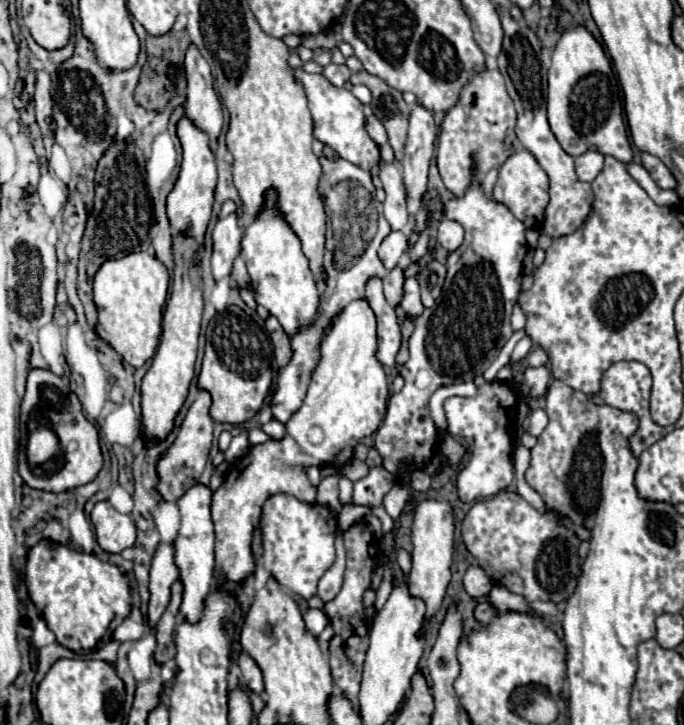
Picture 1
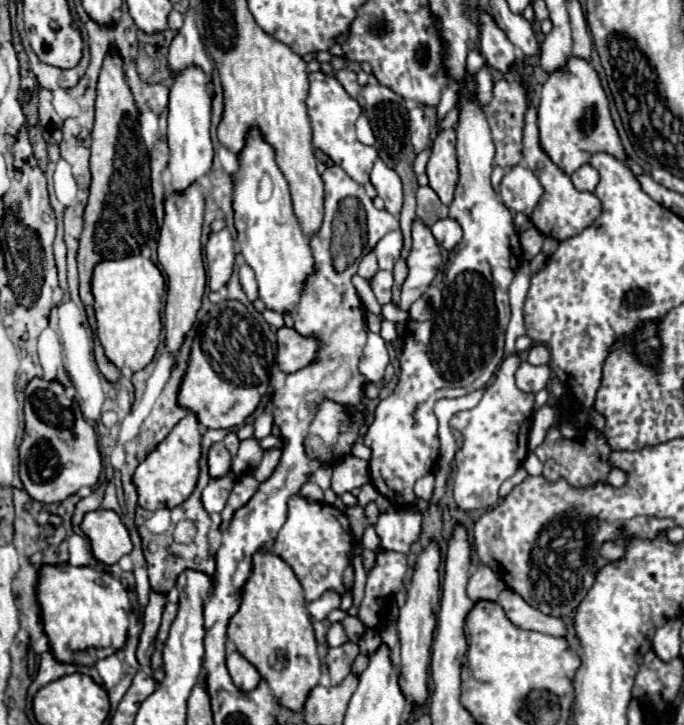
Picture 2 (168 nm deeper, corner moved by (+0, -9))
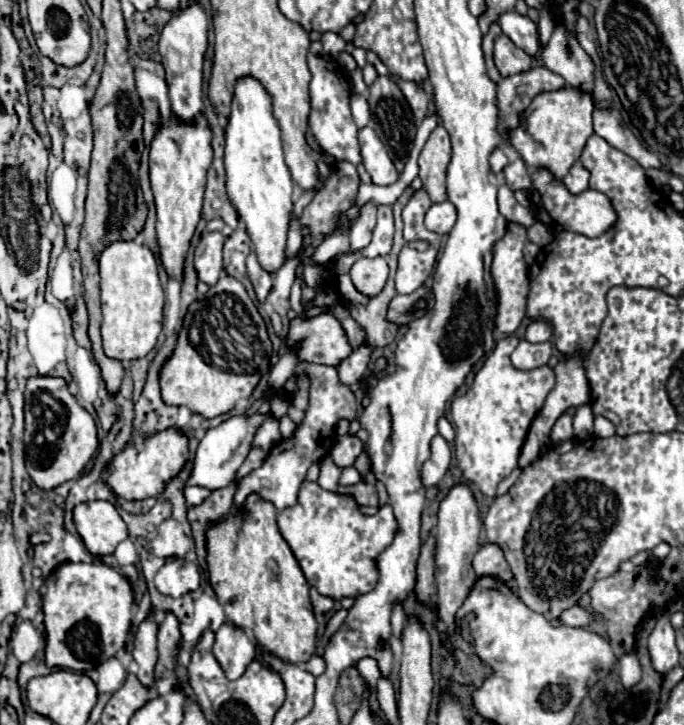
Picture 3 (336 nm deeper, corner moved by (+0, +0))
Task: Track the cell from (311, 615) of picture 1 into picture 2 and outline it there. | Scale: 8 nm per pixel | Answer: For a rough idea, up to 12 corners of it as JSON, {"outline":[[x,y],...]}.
{"outline":[[355,641],[333,649],[323,643],[331,685],[349,675],[359,655]]}

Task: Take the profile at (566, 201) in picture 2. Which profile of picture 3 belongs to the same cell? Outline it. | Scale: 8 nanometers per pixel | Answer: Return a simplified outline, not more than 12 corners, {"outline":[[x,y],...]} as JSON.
{"outline":[[547,168],[531,176],[531,212],[553,234],[589,238],[615,222],[611,200],[571,194]]}

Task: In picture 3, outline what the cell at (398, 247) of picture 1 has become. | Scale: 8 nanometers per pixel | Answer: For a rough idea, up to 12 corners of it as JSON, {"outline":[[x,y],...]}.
{"outline":[[391,206],[377,208],[373,240],[361,254],[387,256],[393,246]]}

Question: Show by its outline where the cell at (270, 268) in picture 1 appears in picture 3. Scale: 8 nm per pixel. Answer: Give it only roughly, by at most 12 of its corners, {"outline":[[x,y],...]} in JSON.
{"outline":[[235,86],[227,194],[261,268],[287,262],[293,180],[271,98]]}

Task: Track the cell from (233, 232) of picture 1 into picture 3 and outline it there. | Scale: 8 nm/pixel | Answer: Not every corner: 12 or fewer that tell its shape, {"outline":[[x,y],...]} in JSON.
{"outline":[[205,232],[195,248],[199,280],[213,286],[223,274],[221,232]]}

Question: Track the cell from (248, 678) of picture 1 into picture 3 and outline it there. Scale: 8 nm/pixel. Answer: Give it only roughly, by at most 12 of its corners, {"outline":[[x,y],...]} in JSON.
{"outline":[[223,624],[213,654],[229,680],[245,674],[255,660],[253,638]]}

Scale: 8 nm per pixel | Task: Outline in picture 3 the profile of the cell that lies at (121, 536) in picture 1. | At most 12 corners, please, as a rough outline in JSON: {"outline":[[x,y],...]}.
{"outline":[[107,500],[75,506],[73,520],[93,556],[127,538]]}

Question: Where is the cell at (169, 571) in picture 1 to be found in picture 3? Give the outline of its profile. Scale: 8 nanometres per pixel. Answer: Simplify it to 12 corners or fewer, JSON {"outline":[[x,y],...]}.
{"outline":[[155,610],[139,624],[133,658],[141,684],[155,682]]}

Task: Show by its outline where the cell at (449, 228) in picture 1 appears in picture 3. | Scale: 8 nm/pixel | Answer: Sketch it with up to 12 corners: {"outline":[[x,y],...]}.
{"outline":[[449,202],[433,204],[425,226],[437,234],[449,234],[457,210]]}

